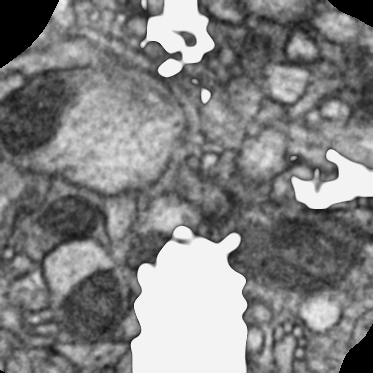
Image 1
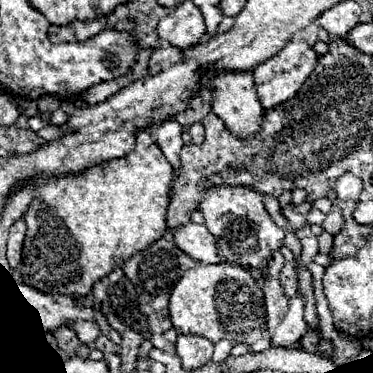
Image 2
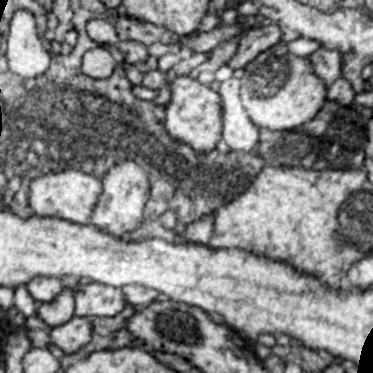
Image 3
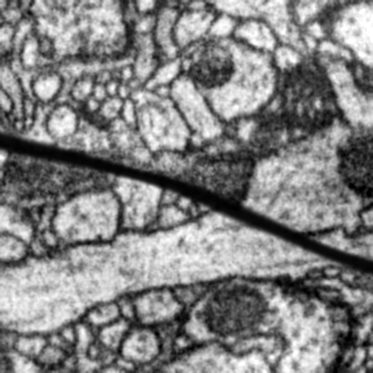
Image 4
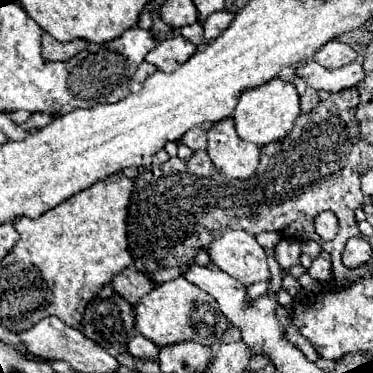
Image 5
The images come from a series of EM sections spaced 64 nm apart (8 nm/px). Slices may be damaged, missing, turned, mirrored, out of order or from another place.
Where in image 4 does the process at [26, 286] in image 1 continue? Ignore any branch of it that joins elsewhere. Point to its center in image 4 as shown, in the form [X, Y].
[258, 35]

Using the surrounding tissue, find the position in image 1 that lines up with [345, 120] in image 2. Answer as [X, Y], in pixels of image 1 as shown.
[309, 268]

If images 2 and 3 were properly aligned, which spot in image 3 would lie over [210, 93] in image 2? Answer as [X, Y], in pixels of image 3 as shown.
[131, 238]

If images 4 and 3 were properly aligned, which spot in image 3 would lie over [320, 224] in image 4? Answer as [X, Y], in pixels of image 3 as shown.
[307, 255]

